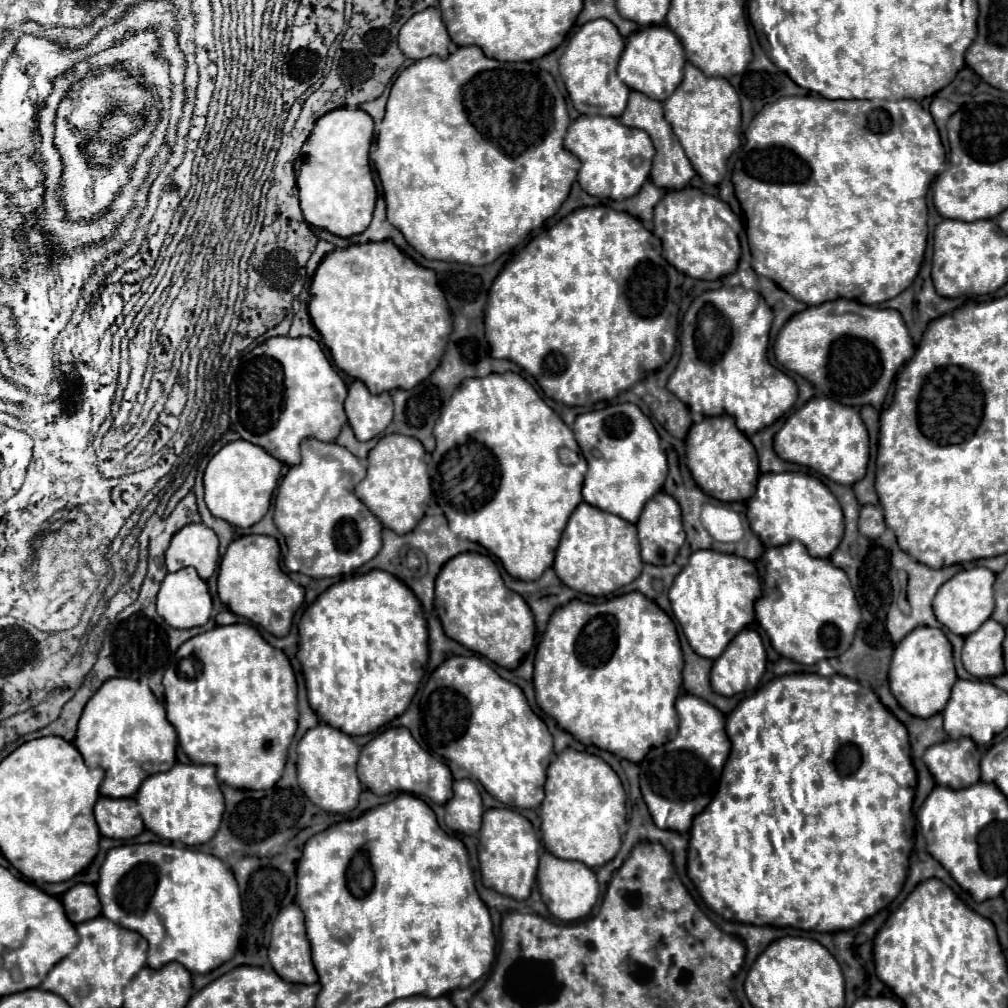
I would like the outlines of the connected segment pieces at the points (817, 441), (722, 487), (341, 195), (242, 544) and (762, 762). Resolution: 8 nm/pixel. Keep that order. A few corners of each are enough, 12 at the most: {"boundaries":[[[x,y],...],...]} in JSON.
{"boundaries":[[[815,395],[775,435],[775,453],[835,483],[867,471],[855,407]],[[729,415],[693,423],[687,467],[703,493],[747,501],[757,453]],[[333,109],[297,169],[309,225],[369,227],[373,117]],[[279,543],[227,547],[219,599],[285,637],[305,589],[279,567]],[[845,675],[727,715],[689,877],[843,931],[901,891],[905,725]]]}

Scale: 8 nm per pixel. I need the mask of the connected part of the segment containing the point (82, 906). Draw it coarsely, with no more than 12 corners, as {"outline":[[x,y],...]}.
{"outline":[[77,883],[61,897],[71,923],[101,915],[93,885]]}

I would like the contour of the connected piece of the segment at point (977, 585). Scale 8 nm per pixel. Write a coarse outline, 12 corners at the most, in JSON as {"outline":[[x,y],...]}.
{"outline":[[971,567],[943,583],[933,613],[967,637],[995,611],[995,573]]}

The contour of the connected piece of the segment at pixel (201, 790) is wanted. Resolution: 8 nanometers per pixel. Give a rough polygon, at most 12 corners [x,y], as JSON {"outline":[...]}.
{"outline":[[175,763],[135,795],[145,829],[189,847],[217,833],[215,765]]}

